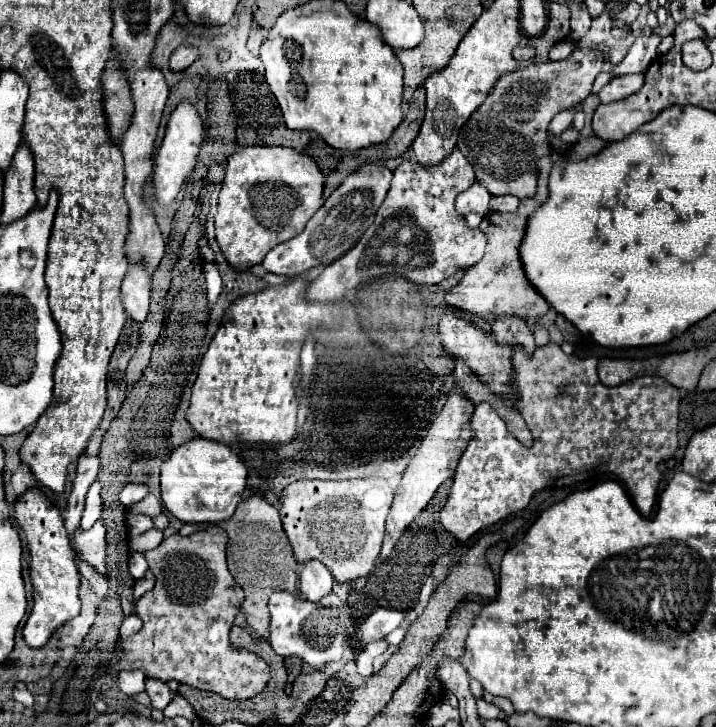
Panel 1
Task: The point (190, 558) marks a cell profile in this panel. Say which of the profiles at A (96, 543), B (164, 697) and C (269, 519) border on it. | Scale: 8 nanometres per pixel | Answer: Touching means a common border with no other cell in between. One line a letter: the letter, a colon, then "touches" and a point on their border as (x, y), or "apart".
A: apart
B: touches (157, 679)
C: touches (226, 556)

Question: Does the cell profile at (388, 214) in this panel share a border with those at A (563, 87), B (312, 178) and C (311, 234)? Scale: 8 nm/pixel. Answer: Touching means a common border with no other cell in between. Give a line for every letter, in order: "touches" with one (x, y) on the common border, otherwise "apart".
A: touches (467, 161)
B: apart
C: touches (367, 228)

